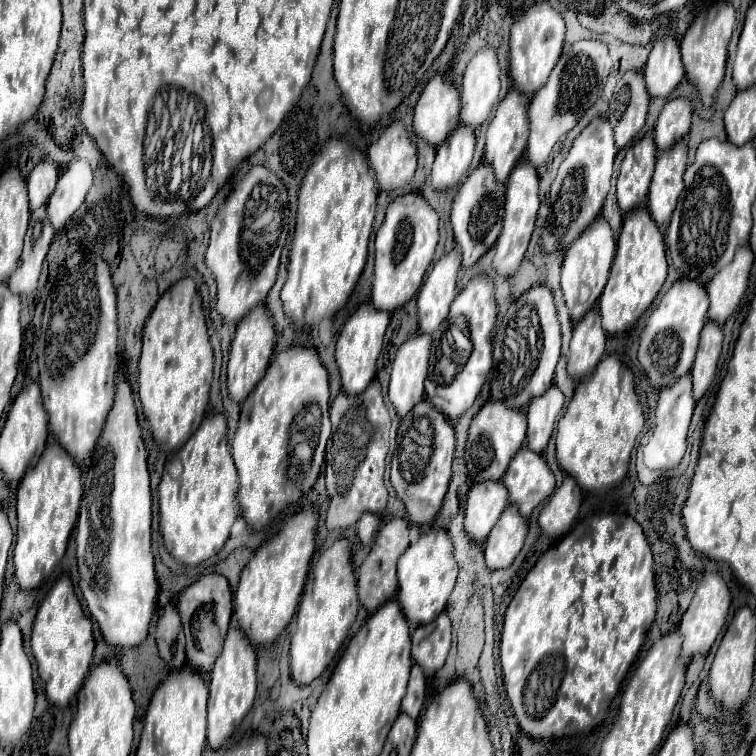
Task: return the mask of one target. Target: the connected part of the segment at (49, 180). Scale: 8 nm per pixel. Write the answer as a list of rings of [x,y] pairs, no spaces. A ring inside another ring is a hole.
[[[52,161],[38,163],[30,177],[28,177],[28,197],[30,197],[30,211],[38,209],[40,205],[48,203],[48,197],[52,195],[56,181],[58,181],[58,167]]]

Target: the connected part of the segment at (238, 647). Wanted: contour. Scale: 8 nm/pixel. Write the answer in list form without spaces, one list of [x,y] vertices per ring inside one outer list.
[[[230,629],[224,641],[224,649],[210,673],[208,747],[220,749],[222,743],[234,733],[254,703],[256,687],[256,651],[240,629]]]

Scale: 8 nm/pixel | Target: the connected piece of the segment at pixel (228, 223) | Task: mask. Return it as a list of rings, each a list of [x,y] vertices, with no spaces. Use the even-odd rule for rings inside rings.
[[[254,165],[218,209],[210,229],[206,265],[216,279],[216,309],[226,323],[238,323],[252,307],[266,301],[266,295],[276,281],[280,253],[286,243],[282,233],[286,211],[286,187],[264,165]]]

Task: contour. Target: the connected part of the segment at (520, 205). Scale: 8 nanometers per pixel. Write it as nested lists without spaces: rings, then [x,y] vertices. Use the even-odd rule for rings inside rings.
[[[522,159],[512,169],[512,173],[510,173],[510,177],[506,181],[504,225],[502,225],[502,233],[500,233],[498,241],[496,241],[496,255],[494,255],[494,261],[492,261],[492,267],[496,269],[498,275],[510,277],[510,275],[514,275],[518,271],[518,267],[520,267],[520,263],[524,259],[524,253],[526,253],[526,247],[528,247],[528,241],[530,241],[534,223],[536,223],[538,207],[540,207],[538,175],[536,175],[536,169],[526,159]]]

